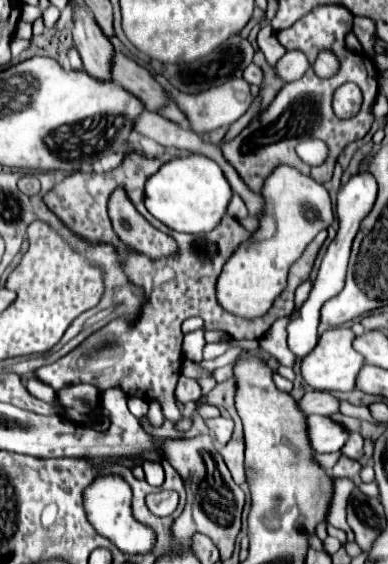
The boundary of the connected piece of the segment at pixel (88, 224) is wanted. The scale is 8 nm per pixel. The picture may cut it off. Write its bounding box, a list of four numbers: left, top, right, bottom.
[45,170,119,246]

